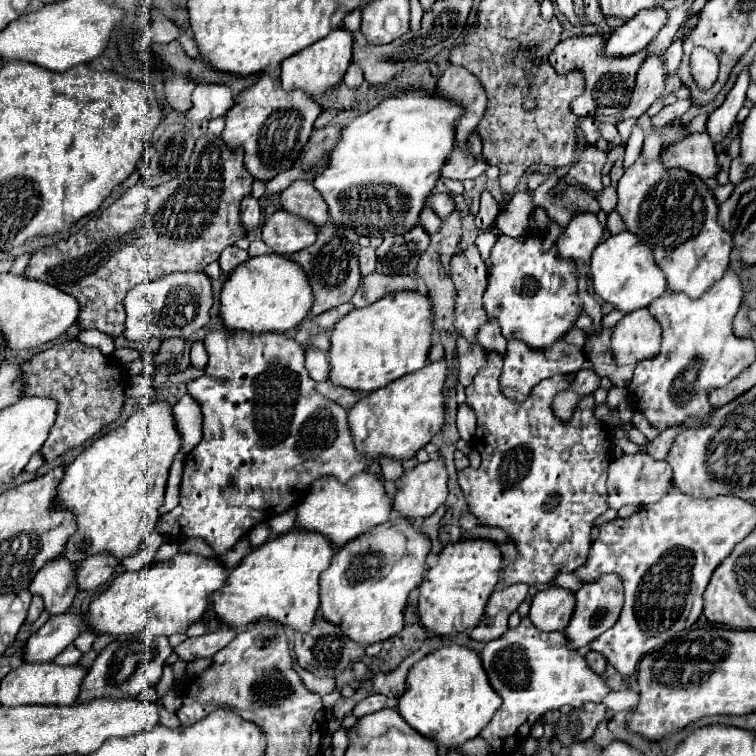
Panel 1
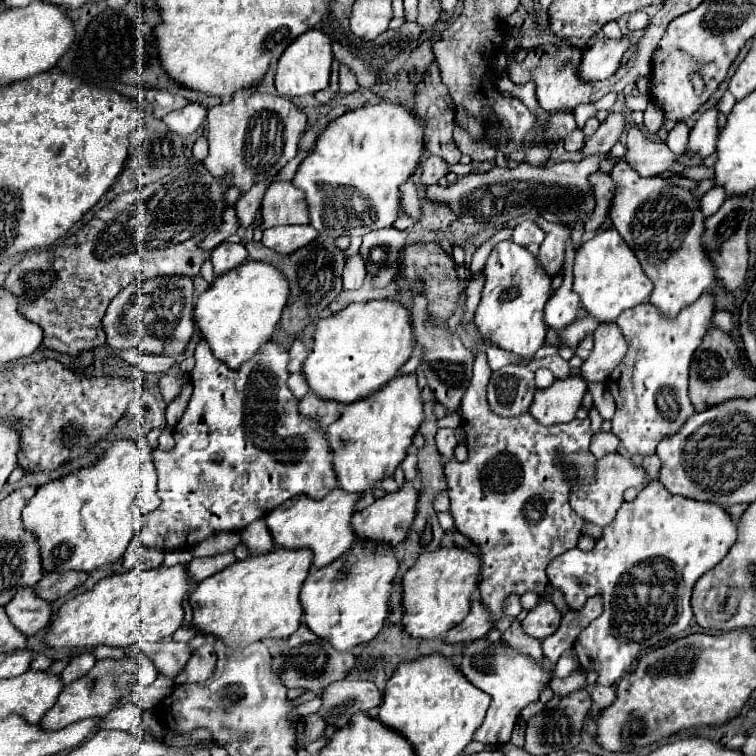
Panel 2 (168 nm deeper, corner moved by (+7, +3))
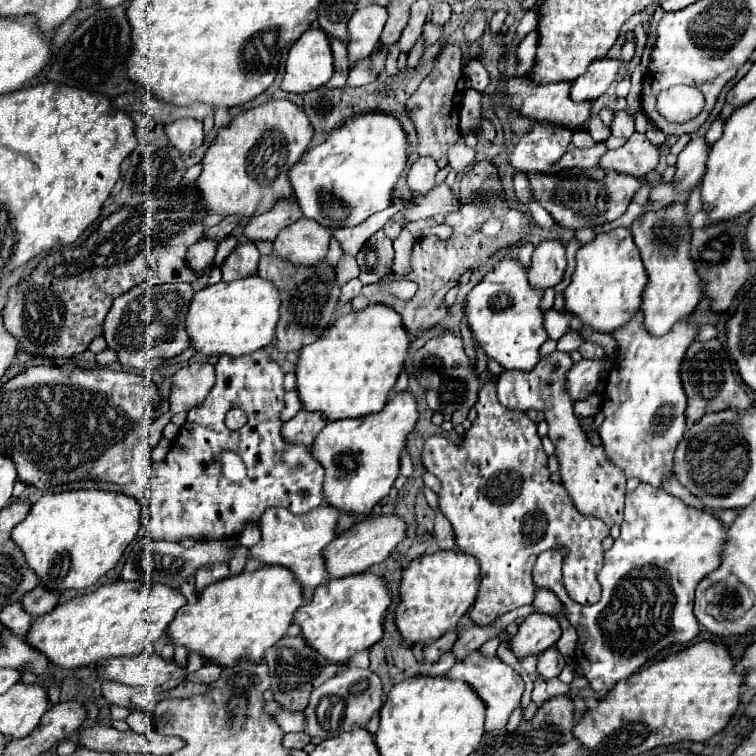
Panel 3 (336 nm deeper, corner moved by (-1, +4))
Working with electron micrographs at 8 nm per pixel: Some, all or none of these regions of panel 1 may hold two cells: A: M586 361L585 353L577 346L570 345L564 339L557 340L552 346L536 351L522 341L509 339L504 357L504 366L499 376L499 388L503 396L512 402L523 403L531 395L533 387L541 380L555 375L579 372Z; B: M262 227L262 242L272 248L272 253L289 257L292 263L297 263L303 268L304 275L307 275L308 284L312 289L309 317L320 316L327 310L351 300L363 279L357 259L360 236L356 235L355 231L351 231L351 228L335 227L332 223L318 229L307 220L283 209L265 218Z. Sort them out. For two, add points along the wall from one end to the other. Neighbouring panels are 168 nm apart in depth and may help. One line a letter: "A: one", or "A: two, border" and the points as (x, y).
A: one
B: two, border (318, 229), (316, 238), (311, 245), (288, 256)

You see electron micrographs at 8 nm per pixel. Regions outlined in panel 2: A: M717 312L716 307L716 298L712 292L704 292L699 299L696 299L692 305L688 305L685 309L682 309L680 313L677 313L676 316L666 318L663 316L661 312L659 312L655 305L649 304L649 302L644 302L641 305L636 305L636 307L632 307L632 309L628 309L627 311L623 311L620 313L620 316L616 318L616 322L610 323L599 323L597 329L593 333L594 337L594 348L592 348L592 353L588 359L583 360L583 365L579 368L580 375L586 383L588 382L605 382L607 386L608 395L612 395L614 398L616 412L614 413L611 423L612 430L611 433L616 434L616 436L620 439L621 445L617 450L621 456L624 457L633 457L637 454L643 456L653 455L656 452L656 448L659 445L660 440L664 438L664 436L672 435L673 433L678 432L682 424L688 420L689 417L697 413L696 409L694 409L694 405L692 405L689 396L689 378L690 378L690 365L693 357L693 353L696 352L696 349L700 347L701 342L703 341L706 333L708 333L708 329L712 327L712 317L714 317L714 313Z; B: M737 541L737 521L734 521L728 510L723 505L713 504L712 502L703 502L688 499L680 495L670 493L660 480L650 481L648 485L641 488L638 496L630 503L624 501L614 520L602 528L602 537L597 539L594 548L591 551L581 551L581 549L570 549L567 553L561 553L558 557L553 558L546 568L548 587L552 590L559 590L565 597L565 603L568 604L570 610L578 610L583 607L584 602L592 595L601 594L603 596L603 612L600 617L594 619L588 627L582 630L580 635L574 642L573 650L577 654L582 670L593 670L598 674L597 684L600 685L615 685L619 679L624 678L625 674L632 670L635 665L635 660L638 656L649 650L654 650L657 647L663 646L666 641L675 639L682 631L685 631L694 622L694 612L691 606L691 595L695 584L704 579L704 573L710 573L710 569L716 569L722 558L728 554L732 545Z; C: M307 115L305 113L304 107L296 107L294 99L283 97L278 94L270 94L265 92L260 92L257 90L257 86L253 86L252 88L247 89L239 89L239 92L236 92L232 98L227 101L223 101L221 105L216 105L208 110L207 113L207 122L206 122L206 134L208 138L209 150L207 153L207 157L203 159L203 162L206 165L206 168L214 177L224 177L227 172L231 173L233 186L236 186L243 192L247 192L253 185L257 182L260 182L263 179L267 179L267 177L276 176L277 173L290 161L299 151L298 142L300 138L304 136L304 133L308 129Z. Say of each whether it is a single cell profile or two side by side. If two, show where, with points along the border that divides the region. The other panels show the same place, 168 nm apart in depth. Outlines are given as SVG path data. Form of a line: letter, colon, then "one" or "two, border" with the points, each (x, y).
A: two, border (616, 322), (628, 342), (628, 347), (623, 359), (605, 381)
B: one
C: one

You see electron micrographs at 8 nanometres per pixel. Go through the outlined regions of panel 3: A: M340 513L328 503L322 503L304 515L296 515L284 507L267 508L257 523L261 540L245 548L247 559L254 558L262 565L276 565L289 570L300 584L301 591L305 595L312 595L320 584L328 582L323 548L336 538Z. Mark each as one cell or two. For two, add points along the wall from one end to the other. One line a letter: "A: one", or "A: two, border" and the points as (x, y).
A: one

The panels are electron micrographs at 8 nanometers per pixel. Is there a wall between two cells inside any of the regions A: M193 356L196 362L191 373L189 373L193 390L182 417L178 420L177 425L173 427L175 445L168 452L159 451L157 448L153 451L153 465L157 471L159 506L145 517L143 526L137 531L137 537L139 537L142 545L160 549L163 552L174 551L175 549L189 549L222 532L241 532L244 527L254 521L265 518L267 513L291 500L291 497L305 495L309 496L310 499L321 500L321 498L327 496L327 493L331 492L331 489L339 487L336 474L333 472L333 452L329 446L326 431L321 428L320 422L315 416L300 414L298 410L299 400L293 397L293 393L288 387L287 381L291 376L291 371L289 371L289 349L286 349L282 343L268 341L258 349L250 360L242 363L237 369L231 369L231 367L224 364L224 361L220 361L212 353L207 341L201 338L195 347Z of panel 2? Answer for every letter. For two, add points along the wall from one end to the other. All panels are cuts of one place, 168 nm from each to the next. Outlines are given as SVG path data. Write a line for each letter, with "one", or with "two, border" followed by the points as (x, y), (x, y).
A: one

